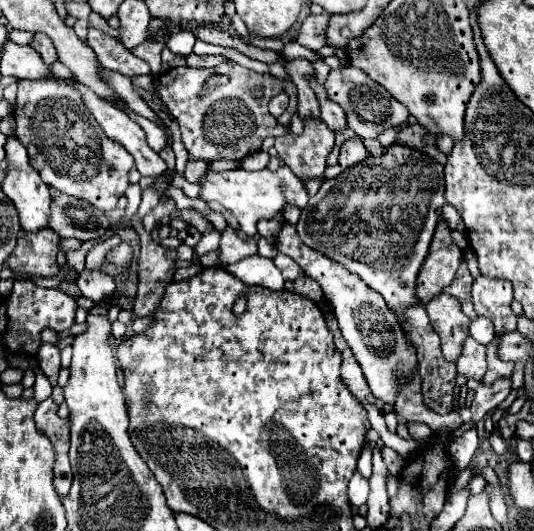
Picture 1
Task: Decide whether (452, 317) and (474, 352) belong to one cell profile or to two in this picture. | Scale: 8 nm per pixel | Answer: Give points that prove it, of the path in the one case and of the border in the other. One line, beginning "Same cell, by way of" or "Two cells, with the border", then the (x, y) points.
Two cells, with the border (455, 362), (458, 360), (458, 357), (462, 352), (463, 344), (468, 340), (468, 337), (470, 336)

